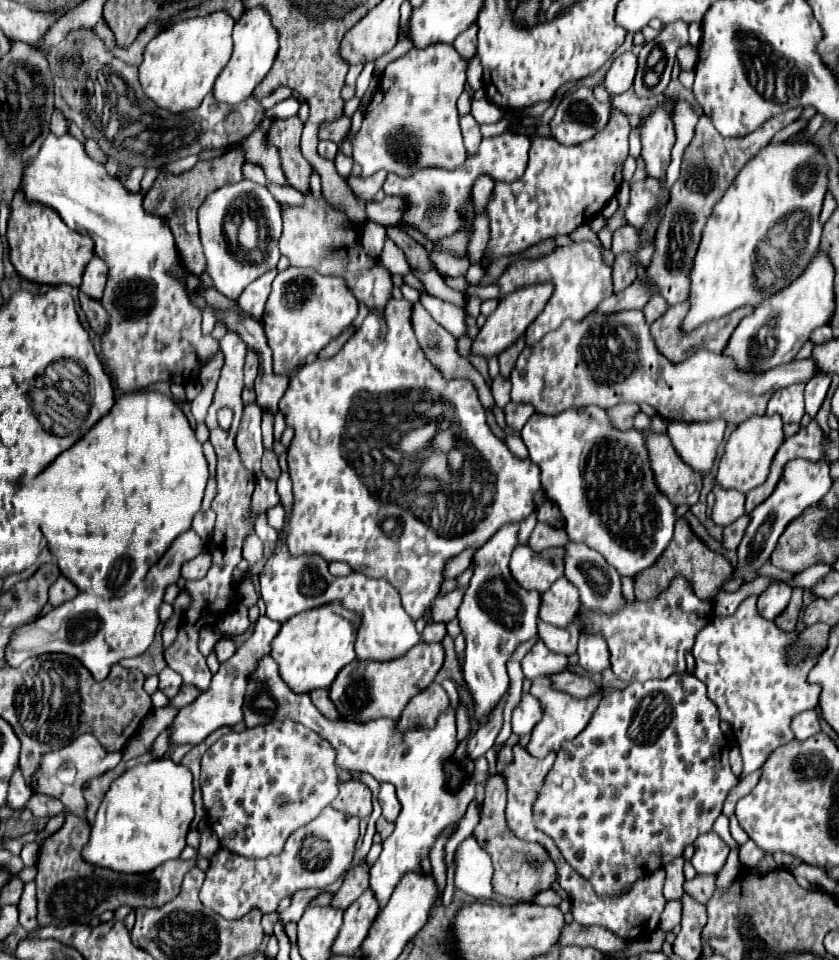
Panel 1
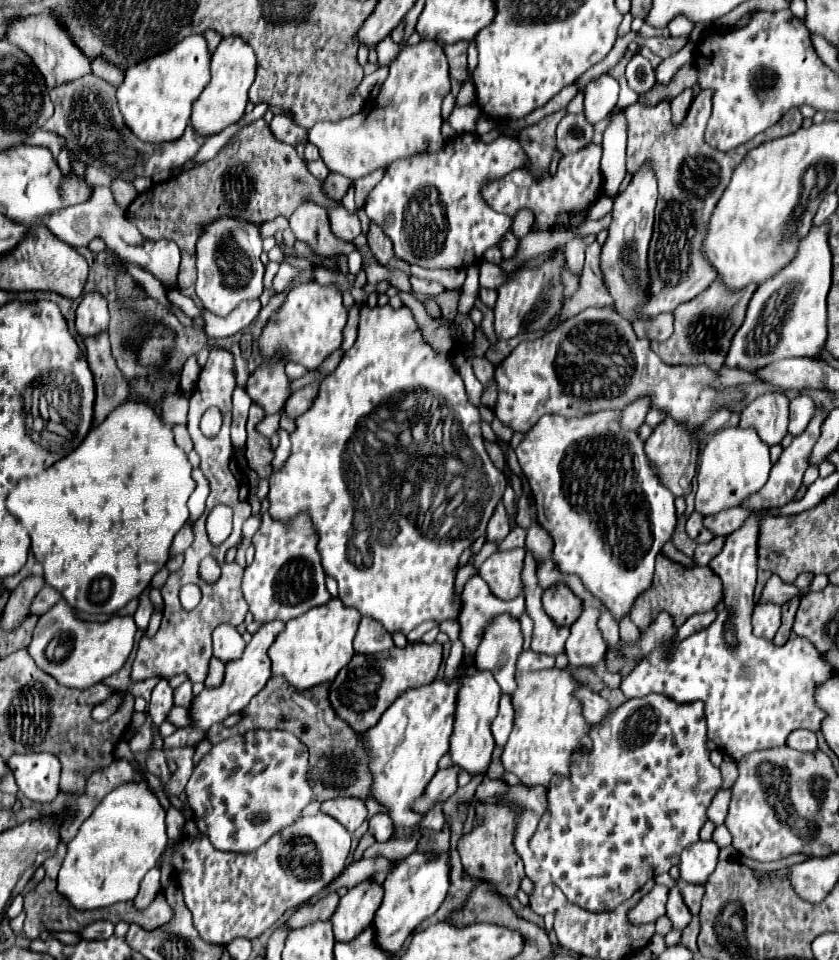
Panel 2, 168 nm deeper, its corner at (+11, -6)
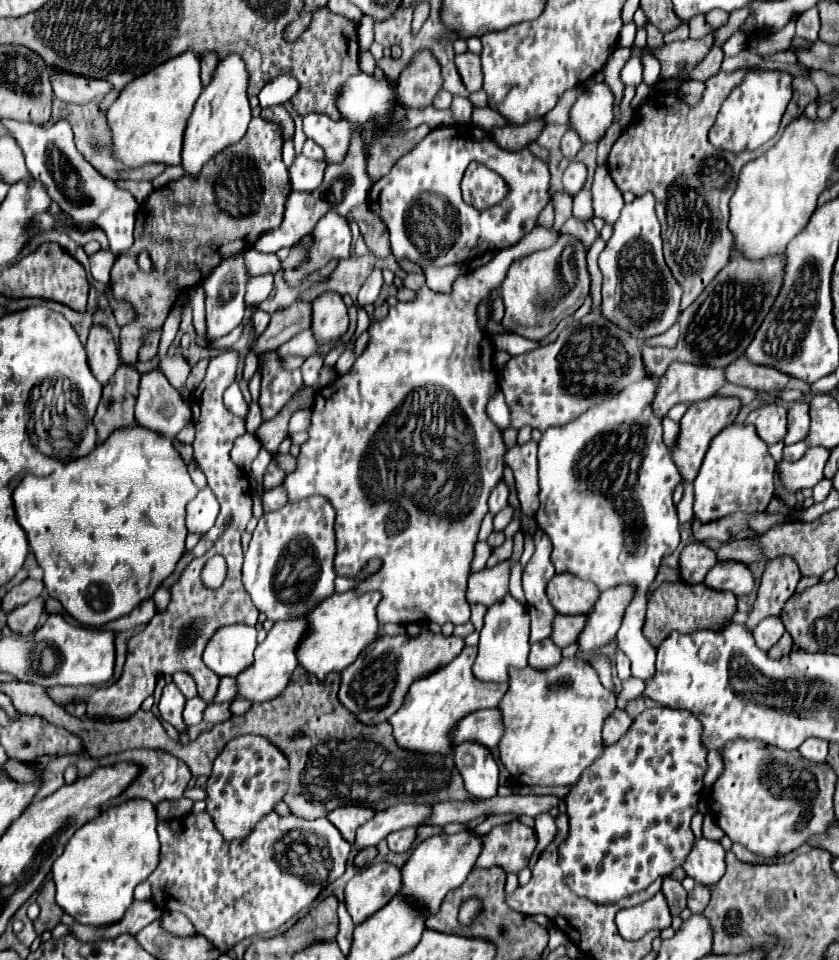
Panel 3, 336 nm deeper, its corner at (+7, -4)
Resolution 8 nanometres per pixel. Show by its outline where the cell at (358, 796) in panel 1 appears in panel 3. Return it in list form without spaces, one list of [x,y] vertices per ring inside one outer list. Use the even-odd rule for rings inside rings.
[[[349,805],[349,807],[337,807],[333,809],[327,819],[341,831],[341,835],[353,843],[355,841],[355,833],[361,825],[365,825],[371,817],[375,815],[375,811],[367,809],[367,807],[357,807],[357,805]]]

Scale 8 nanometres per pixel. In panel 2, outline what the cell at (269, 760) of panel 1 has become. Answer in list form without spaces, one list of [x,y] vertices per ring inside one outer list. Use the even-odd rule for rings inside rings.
[[[257,729],[213,745],[213,749],[199,761],[185,787],[197,829],[205,833],[211,845],[219,851],[245,853],[259,849],[271,835],[297,821],[301,809],[311,803],[313,791],[307,783],[307,755],[307,747],[287,731]]]

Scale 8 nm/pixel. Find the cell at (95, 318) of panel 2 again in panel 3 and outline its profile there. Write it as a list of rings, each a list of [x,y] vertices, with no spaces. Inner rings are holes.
[[[93,323],[91,331],[89,331],[89,337],[87,337],[87,343],[85,343],[85,351],[87,351],[91,371],[95,373],[99,383],[105,385],[107,379],[121,365],[111,331],[105,325]]]

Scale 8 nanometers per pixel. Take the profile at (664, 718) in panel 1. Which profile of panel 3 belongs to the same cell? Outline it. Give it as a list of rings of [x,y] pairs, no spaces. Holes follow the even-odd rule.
[[[649,707],[643,713],[639,713],[633,719],[627,733],[617,743],[607,745],[603,749],[603,755],[591,767],[587,767],[587,771],[583,771],[583,775],[579,777],[579,781],[575,785],[571,785],[569,793],[565,795],[567,817],[569,817],[569,835],[559,845],[559,867],[563,869],[563,883],[573,893],[577,893],[579,897],[585,897],[593,903],[617,903],[623,897],[641,893],[643,889],[649,887],[651,881],[655,881],[657,877],[667,877],[675,867],[681,867],[685,863],[687,853],[691,851],[691,847],[695,843],[695,835],[691,831],[691,819],[697,813],[699,797],[703,791],[703,775],[707,771],[707,749],[703,747],[701,733],[703,733],[703,727],[701,727],[699,719],[695,715],[691,715],[691,711],[671,709],[671,707]]]

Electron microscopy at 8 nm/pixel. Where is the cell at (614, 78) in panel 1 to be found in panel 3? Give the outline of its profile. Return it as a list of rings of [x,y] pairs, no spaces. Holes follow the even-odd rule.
[[[595,83],[585,89],[571,107],[571,127],[587,141],[599,141],[613,121],[615,97],[607,83]]]

